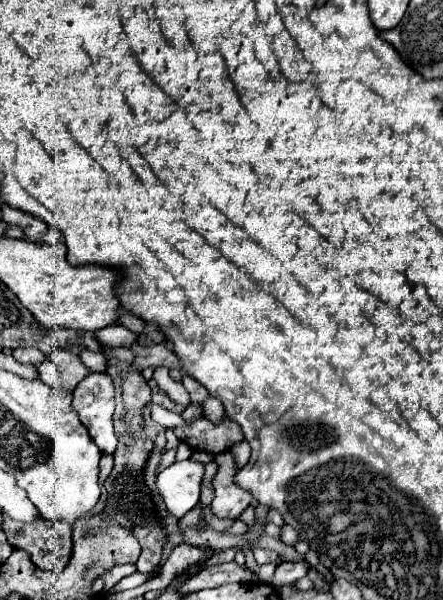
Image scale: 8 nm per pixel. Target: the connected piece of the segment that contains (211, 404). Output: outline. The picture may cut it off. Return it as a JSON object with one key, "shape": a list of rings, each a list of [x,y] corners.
{"shape":[[[209,397],[209,399],[203,403],[203,413],[209,417],[211,423],[221,423],[223,417],[225,417],[225,411],[223,411],[221,401],[215,399],[215,397]]]}

